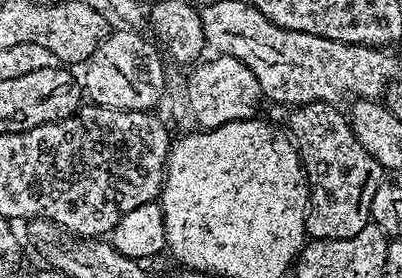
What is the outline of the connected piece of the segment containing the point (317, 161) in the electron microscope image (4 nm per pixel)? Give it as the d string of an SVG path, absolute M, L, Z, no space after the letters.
M305 103L303 107L295 107L284 122L285 130L298 149L298 158L302 161L302 170L308 188L308 206L306 209L306 234L310 239L343 239L356 237L364 225L371 222L370 210L372 197L376 197L376 189L384 182L384 168L356 141L354 131L350 128L350 120L332 103Z

